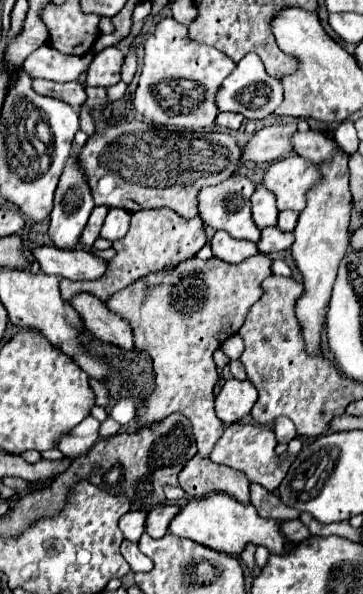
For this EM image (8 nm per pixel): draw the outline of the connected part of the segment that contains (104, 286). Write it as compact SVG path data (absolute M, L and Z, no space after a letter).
M162 207L162 209L142 209L132 213L132 225L130 231L112 243L112 249L116 255L108 261L106 273L96 279L96 281L60 281L60 295L64 301L72 301L76 293L90 293L96 295L102 303L106 303L116 291L126 289L128 285L136 283L138 279L144 279L146 275L154 271L170 271L178 263L192 259L206 243L206 233L204 233L204 223L200 217L184 219L176 215L172 209Z

